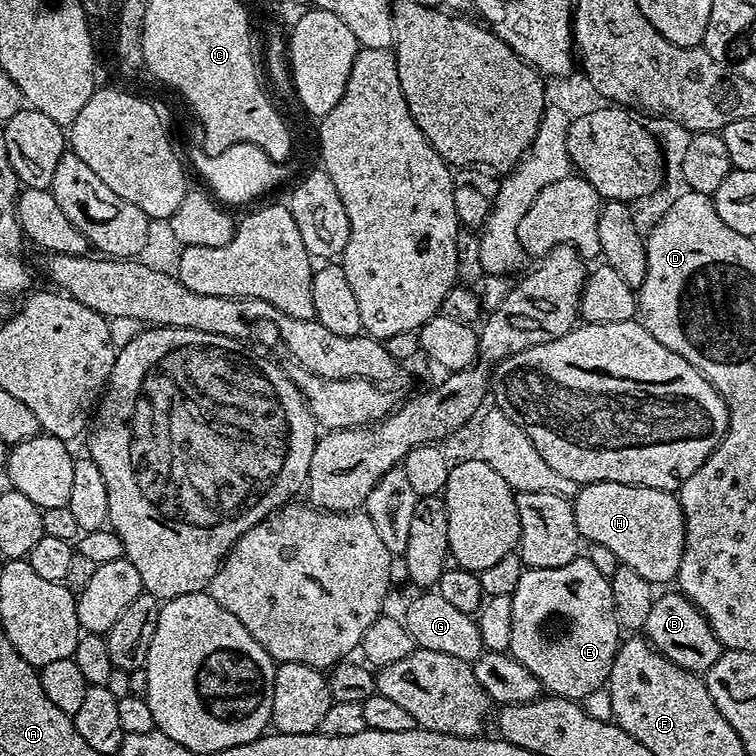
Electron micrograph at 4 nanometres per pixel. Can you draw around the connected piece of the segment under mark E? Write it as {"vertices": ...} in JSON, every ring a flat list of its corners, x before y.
{"vertices":[[587,558,571,560,566,566,525,568,522,578,518,578,518,590,514,590,511,597,514,626,510,626,510,654,538,678,541,689,554,696,583,702,594,690,607,685,616,651,622,643,622,629,618,618,614,618,609,577,600,574]]}

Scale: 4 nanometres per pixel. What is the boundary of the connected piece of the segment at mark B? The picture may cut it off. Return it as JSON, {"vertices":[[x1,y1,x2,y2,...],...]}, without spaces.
{"vertices":[[673,590,665,596,656,596,654,606,650,606,650,615,642,630,649,644,670,662,682,666,688,672,703,674,718,662,722,651,719,638,714,634,710,622,700,612,699,606,689,600,683,592]]}

